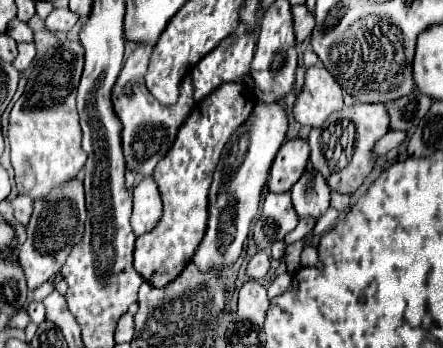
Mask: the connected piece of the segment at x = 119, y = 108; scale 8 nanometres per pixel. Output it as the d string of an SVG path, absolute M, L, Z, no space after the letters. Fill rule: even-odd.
M139 44L133 50L133 54L123 64L123 70L113 86L113 92L111 92L113 110L123 126L121 128L121 142L123 142L127 170L143 174L143 176L151 176L157 162L161 158L165 158L165 154L169 152L169 148L173 146L173 142L177 138L179 126L185 122L187 114L195 106L195 100L191 96L191 78L189 76L181 82L181 94L179 94L179 100L175 104L163 106L151 96L151 92L145 86L149 50L151 50L151 46L143 46L143 44Z

